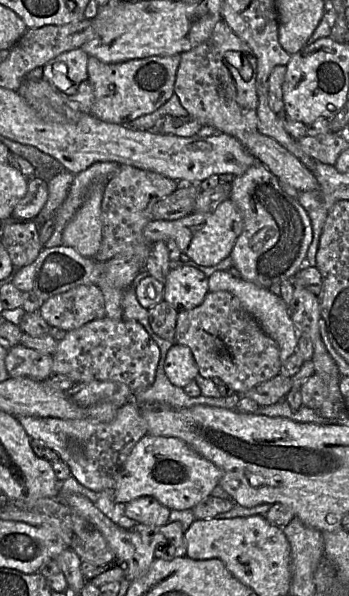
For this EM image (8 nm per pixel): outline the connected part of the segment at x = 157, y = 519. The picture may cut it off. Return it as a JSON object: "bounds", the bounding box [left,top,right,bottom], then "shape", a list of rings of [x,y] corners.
{"bounds":[125,496,171,526],"shape":[[[142,496],[126,503],[125,514],[128,518],[146,525],[163,526],[169,522],[171,509],[151,496]]]}

